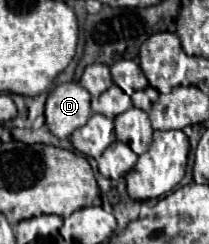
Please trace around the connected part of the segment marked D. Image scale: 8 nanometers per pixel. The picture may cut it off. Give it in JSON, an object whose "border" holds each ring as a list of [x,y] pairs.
{"border":[[[76,81],[58,85],[46,99],[46,125],[56,137],[70,137],[90,117],[90,93]]]}

